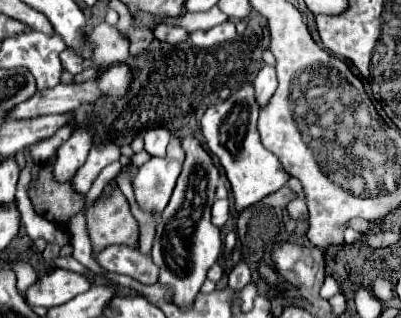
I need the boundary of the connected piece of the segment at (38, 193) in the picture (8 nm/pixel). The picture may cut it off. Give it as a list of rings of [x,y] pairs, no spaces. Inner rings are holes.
[[[52,159],[42,167],[38,181],[30,183],[30,199],[40,217],[62,229],[84,207],[84,195],[78,195],[70,183],[56,185],[52,181]]]

